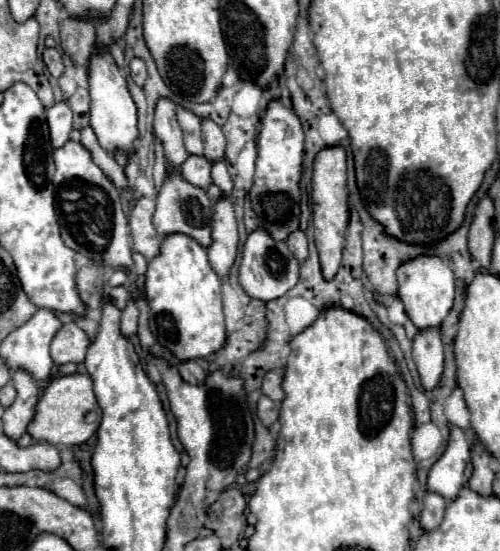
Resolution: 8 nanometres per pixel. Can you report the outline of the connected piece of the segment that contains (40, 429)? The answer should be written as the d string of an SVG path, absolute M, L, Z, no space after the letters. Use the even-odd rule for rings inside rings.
M70 374L70 376L60 376L56 380L50 382L50 386L44 390L44 396L38 402L36 408L36 416L30 422L30 436L34 436L36 440L54 444L54 446L74 446L74 444L82 444L86 442L100 426L102 420L102 410L98 406L98 402L94 402L94 390L92 390L92 378L88 374ZM90 412L96 412L96 420L94 422L86 422L86 416Z

